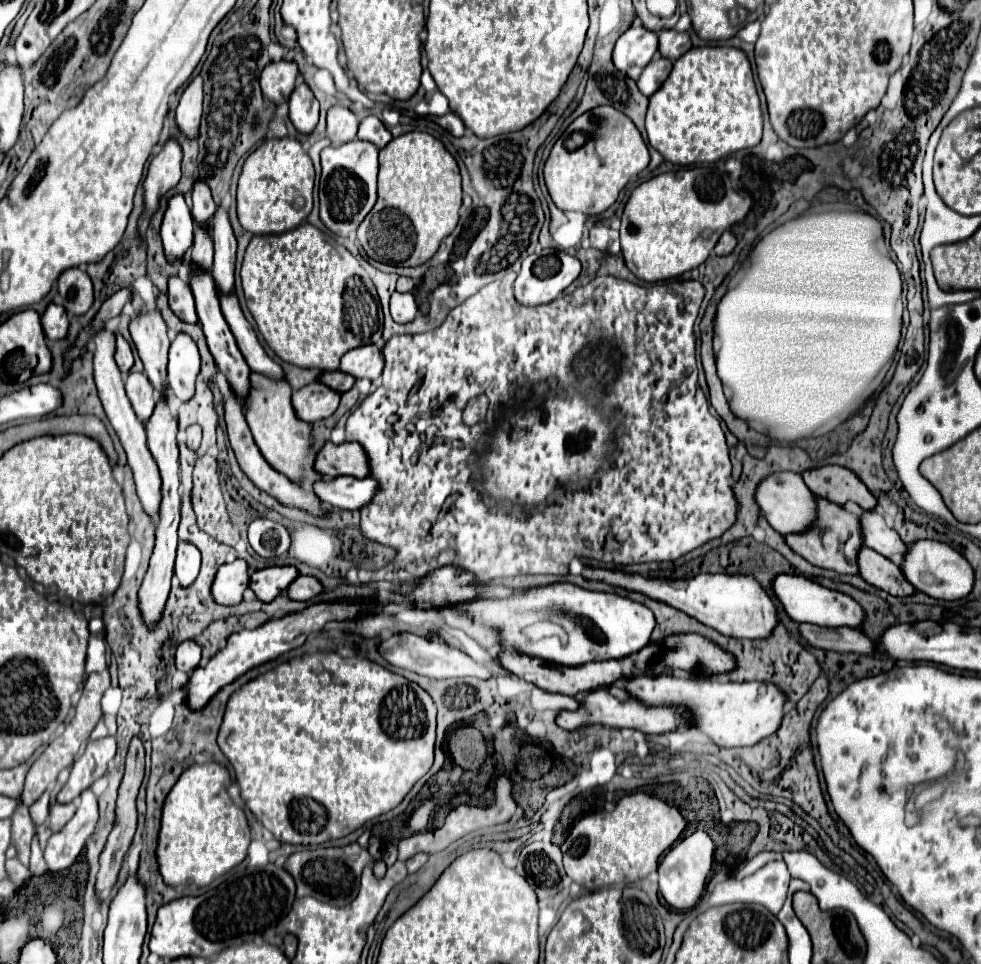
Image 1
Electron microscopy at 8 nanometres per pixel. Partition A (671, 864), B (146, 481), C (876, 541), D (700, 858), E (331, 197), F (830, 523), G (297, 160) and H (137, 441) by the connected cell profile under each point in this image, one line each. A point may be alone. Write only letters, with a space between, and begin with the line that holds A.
A D
B H
C
E
F
G

